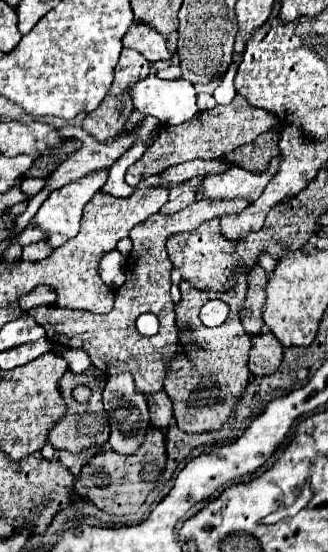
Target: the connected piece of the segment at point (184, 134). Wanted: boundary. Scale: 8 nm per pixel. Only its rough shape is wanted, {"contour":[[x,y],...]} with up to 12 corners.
{"contour":[[238,94],[232,104],[162,124],[126,182],[194,158],[222,158],[278,124]]}

